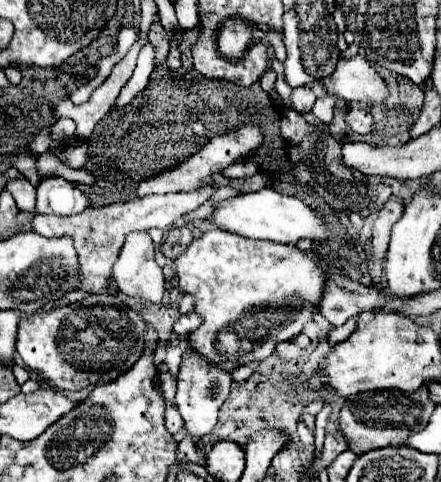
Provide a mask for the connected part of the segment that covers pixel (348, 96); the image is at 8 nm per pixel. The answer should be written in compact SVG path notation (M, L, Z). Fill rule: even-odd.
M360 55L348 59L338 57L336 69L320 83L328 95L336 95L344 101L364 101L374 105L388 97L386 83Z

